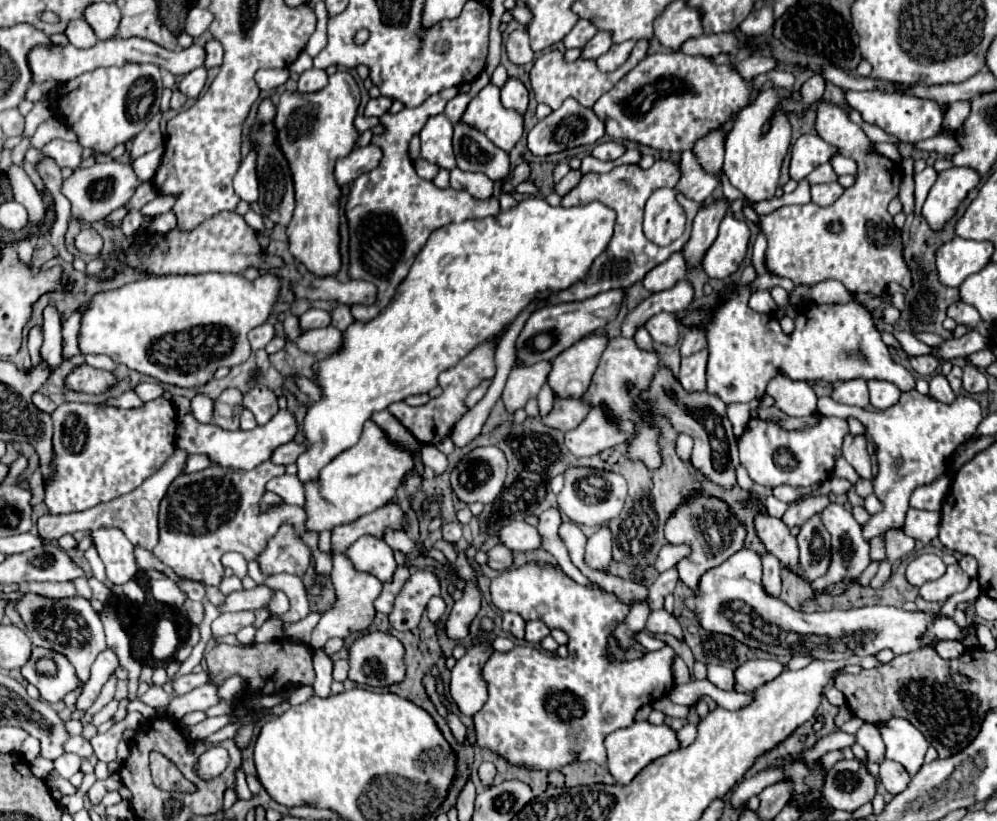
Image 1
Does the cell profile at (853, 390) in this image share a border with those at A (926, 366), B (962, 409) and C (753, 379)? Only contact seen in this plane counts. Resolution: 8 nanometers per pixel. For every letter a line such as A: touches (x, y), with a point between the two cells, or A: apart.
A: apart
B: touches (846, 404)
C: touches (851, 379)

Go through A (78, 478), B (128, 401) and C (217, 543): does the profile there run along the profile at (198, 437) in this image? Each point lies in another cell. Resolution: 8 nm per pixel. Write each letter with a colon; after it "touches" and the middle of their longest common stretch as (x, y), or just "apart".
A: touches (176, 429)
B: apart
C: touches (240, 469)

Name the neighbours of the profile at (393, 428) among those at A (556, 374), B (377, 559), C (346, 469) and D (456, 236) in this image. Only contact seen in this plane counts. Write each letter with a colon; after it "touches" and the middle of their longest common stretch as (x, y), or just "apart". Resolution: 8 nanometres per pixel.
A: apart
B: apart
C: touches (390, 437)
D: touches (376, 411)

